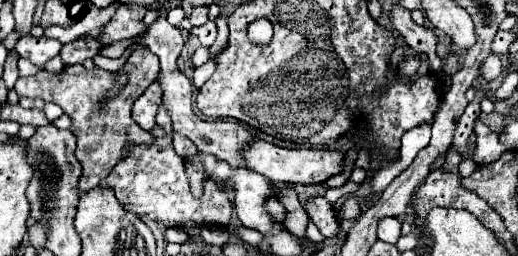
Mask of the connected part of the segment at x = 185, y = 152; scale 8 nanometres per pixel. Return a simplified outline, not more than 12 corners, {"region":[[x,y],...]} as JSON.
{"region":[[181,134],[173,136],[173,148],[181,158],[197,154],[195,144]]}

